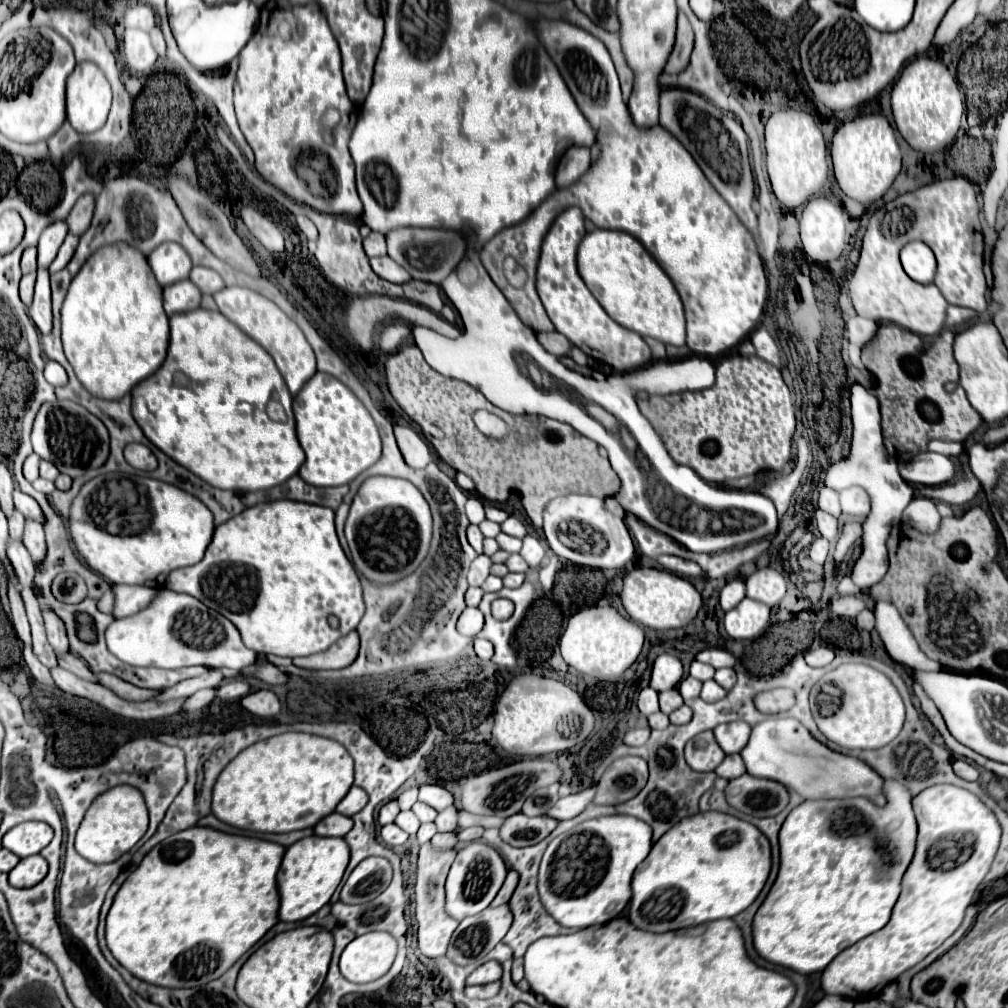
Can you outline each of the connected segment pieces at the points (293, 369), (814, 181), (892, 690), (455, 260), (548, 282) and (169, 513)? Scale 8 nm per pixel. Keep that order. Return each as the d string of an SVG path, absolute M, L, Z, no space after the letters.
M224 287L222 291L214 293L214 301L224 317L228 317L234 325L238 325L248 337L252 337L272 355L292 395L296 395L302 385L316 373L316 357L310 343L306 341L300 327L276 303L246 287Z
M794 109L776 111L770 115L766 123L766 167L774 195L788 209L796 209L814 195L818 195L828 179L828 163L826 143L814 115Z
M846 663L826 673L812 687L810 707L822 735L844 749L880 749L898 737L906 719L906 707L894 683L864 663Z
M414 227L392 229L390 233L386 233L386 245L388 245L388 255L398 265L402 265L412 275L412 279L436 285L450 275L450 271L460 263L466 251L464 237L456 231L444 231L444 229L414 229Z
M568 207L556 217L556 221L552 223L552 227L542 243L542 255L540 255L538 277L536 277L538 295L544 303L546 313L550 317L550 321L554 323L556 331L566 335L586 355L610 365L618 373L628 373L628 371L640 369L652 359L650 347L638 333L612 321L608 317L608 313L600 307L600 303L594 299L590 289L584 285L582 277L578 275L576 249L584 235L586 235L584 215L578 207Z
M104 473L84 483L72 501L68 525L78 555L110 585L126 583L162 587L170 571L196 565L204 557L204 551L214 533L212 513L208 507L204 507L202 501L170 483L128 473Z

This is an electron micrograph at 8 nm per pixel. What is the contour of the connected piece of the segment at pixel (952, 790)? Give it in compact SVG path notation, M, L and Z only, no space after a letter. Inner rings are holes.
M934 785L912 799L918 819L918 845L910 869L902 881L900 899L892 911L890 923L878 933L864 937L858 945L844 949L822 973L822 989L828 995L866 1001L880 993L882 987L896 981L904 971L912 969L926 955L938 949L964 921L968 905L974 901L978 885L984 881L1000 845L1002 829L998 819L982 801L954 785ZM974 835L972 855L968 861L946 861L946 849L938 849L942 837L958 839Z

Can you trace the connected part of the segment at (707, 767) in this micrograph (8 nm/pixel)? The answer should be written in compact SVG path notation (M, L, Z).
M704 731L696 735L686 745L686 763L694 771L714 771L724 757L726 755L716 743L712 731Z

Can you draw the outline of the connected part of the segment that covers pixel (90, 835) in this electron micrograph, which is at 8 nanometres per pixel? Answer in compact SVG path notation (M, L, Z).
M118 785L102 793L86 811L86 817L76 833L76 851L94 865L106 865L128 853L148 829L148 809L142 793L130 785Z

